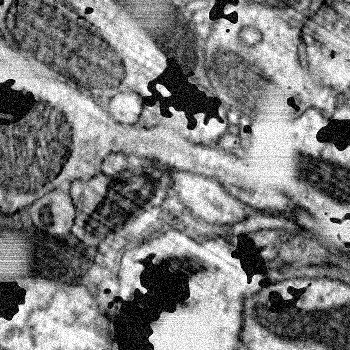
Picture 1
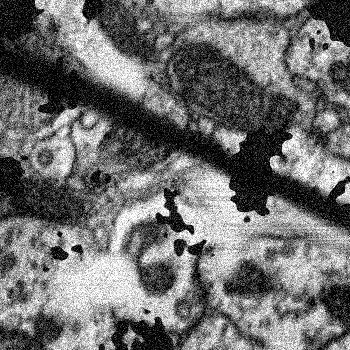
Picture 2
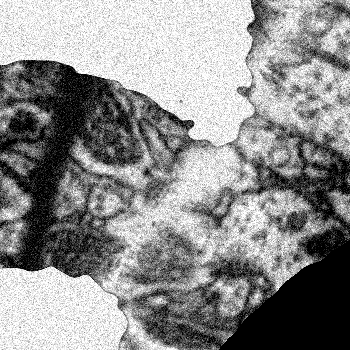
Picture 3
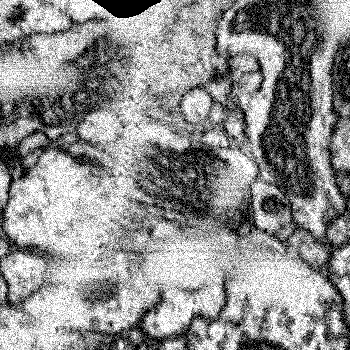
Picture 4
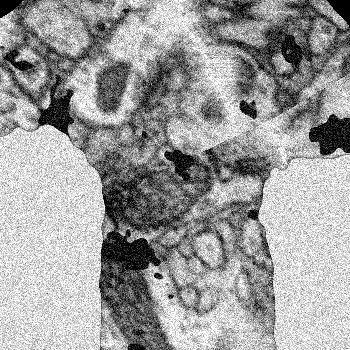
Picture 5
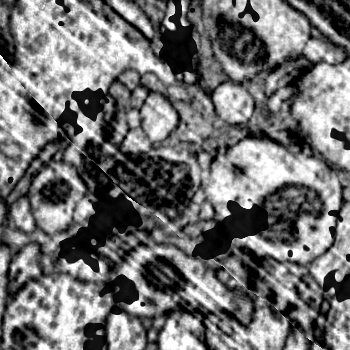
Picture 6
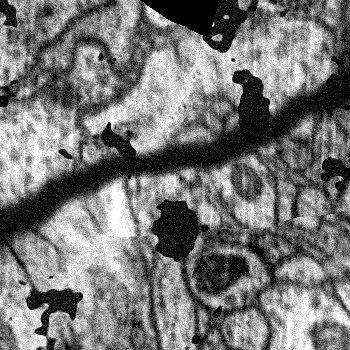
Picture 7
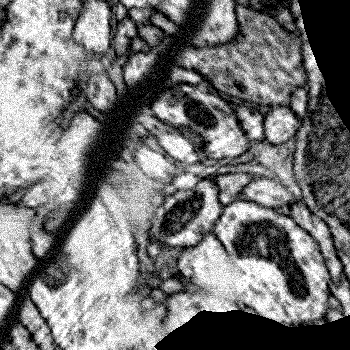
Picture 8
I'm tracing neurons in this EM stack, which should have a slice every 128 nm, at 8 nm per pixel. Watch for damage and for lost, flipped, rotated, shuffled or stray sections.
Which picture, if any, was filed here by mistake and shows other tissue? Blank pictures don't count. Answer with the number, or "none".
none

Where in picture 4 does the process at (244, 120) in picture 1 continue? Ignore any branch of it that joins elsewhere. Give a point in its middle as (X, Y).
(81, 151)

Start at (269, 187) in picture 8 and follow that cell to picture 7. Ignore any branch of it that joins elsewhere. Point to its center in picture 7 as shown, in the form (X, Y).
(305, 269)

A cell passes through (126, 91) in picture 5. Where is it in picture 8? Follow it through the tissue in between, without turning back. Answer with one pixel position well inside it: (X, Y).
(185, 217)

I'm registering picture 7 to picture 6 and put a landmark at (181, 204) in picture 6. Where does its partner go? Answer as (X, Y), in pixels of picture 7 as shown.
(153, 181)

